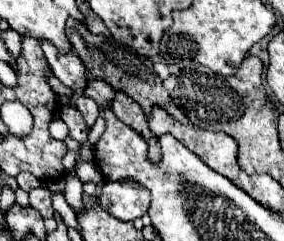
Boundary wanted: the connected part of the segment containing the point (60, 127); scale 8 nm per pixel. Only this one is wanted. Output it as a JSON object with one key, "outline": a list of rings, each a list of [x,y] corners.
{"outline":[[[53,119],[51,125],[49,125],[49,133],[51,133],[51,137],[63,141],[67,137],[67,125],[65,125],[65,121],[63,119]]]}

